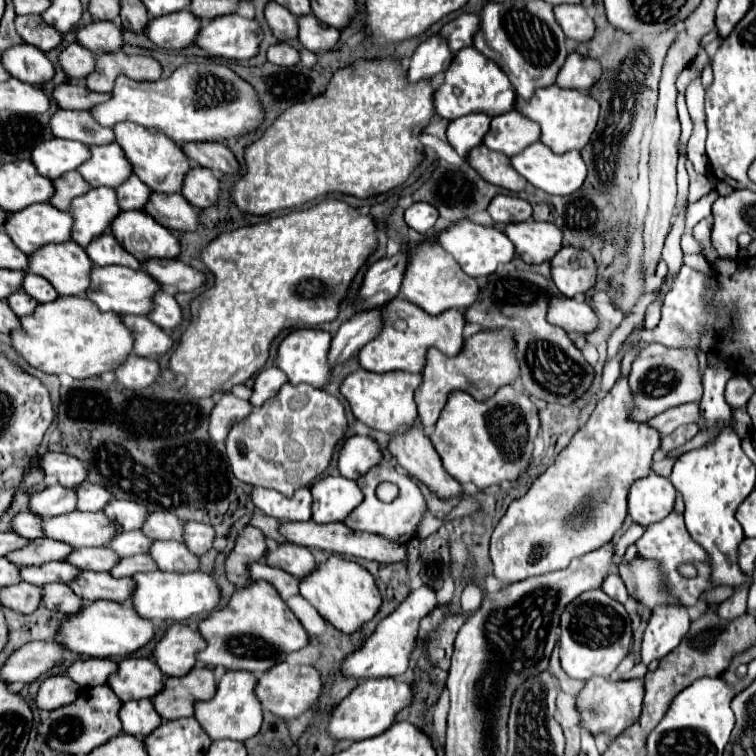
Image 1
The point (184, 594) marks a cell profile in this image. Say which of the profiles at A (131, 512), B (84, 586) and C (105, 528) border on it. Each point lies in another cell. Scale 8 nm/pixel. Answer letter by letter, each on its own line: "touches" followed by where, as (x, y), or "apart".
A: apart
B: touches (133, 587)
C: apart

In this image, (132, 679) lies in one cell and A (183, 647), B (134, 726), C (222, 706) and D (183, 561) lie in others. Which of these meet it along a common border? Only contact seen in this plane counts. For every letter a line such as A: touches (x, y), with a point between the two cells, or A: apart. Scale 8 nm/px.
A: touches (157, 666)
B: touches (137, 699)
C: apart
D: apart

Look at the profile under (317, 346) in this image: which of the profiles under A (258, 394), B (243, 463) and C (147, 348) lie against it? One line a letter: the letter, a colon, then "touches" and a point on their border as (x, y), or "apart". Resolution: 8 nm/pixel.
A: touches (282, 371)
B: touches (304, 383)
C: apart

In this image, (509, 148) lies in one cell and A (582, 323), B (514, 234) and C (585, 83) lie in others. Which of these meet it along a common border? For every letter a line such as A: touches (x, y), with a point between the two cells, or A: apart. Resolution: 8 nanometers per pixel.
A: apart
B: apart
C: apart

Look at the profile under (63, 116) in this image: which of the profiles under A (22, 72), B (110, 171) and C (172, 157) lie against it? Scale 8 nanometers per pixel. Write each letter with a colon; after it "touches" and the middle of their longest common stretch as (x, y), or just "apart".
A: apart
B: touches (101, 144)
C: touches (113, 134)

